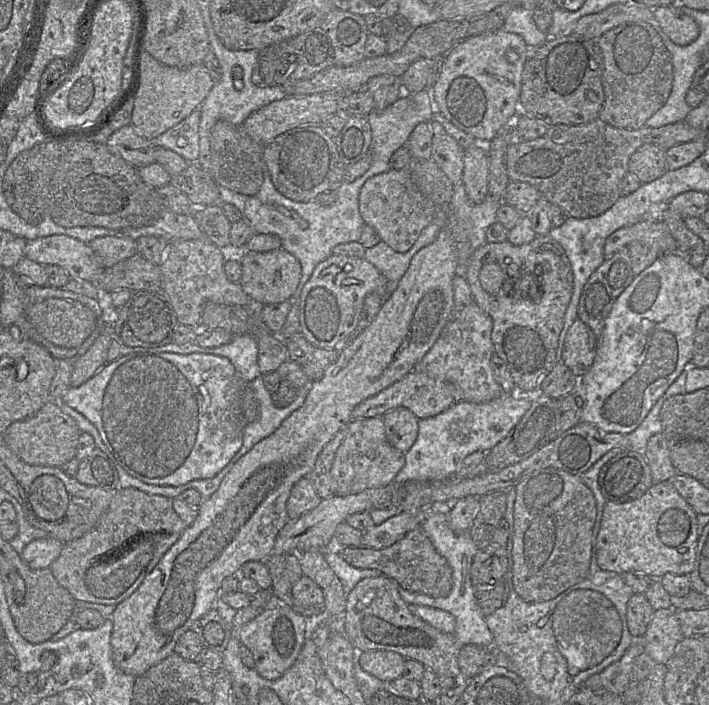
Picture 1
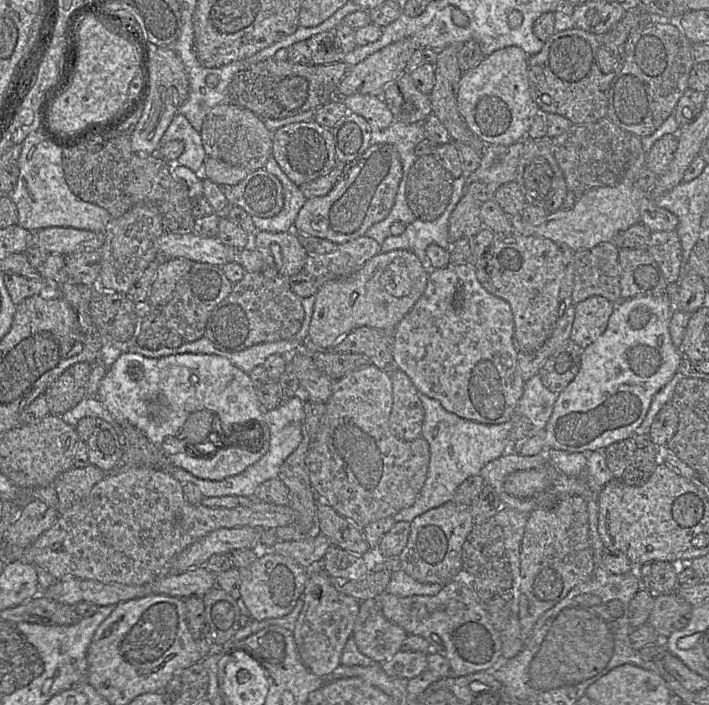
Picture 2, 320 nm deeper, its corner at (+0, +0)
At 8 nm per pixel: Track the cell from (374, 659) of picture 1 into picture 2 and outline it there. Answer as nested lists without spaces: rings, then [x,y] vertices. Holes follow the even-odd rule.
[[[377,599],[360,603],[353,638],[362,654],[377,663],[384,663],[401,650],[407,636],[402,627],[385,618]]]

